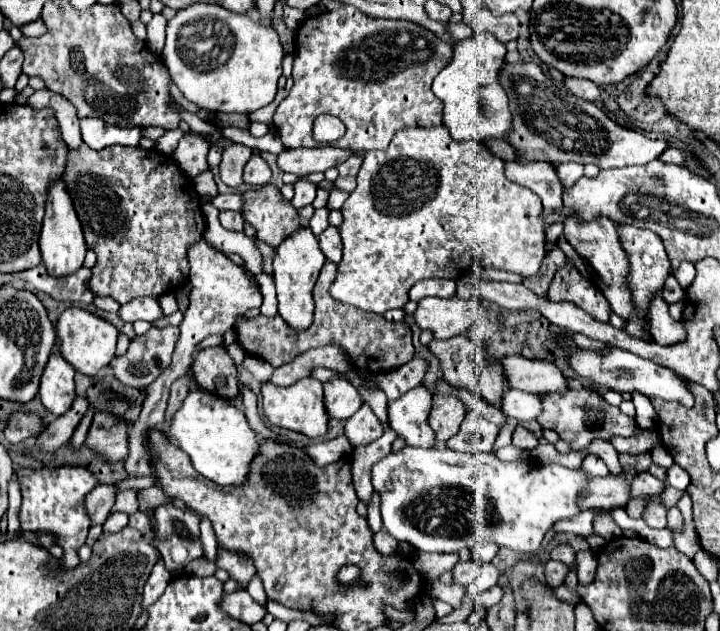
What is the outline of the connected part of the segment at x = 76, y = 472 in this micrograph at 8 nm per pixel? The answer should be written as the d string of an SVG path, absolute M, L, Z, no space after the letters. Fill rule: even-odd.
M50 467L50 469L18 469L20 485L22 485L22 507L20 507L20 527L26 531L50 531L58 537L58 543L64 547L62 565L64 569L76 567L80 563L76 549L84 545L84 539L90 529L90 521L86 519L86 511L82 507L82 499L86 493L98 485L92 473L86 467Z

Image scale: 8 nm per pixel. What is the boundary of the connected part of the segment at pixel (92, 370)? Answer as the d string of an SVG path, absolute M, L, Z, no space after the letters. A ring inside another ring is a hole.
M80 307L66 309L60 315L60 319L56 323L56 329L58 329L58 337L62 341L62 347L60 347L62 357L70 365L74 365L76 371L80 371L84 375L96 375L98 369L104 367L104 365L108 365L110 359L116 353L118 329L110 321L106 321L106 319L102 319L102 317L86 311L86 309L80 309Z

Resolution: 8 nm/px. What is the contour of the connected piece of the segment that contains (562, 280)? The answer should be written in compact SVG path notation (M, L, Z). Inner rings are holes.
M560 267L556 271L556 275L550 283L550 289L548 289L548 299L550 301L572 301L598 321L602 321L602 317L610 317L610 305L606 303L606 297L602 295L602 291L596 289L596 285L592 281L588 281L576 267Z

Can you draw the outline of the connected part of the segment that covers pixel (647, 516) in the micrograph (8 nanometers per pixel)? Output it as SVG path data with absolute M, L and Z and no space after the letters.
M648 505L642 519L654 527L654 529L664 529L666 523L666 507L664 505Z

